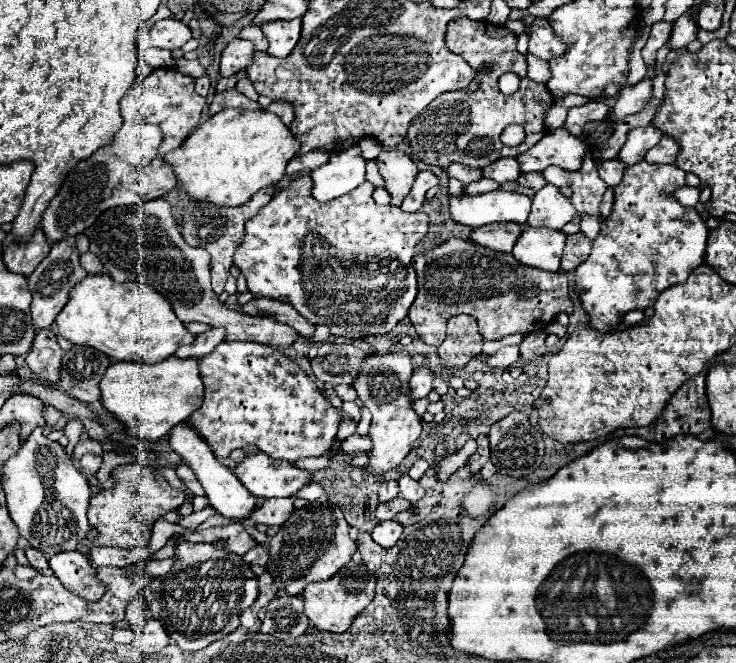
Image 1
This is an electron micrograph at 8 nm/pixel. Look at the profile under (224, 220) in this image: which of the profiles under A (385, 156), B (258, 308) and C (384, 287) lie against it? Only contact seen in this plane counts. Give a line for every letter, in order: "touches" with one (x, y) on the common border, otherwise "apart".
A: apart
B: apart
C: touches (244, 226)

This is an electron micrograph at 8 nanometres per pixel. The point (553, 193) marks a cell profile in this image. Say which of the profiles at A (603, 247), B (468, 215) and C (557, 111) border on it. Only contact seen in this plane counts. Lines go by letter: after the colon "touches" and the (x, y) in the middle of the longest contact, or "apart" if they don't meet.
A: apart
B: touches (529, 212)
C: apart

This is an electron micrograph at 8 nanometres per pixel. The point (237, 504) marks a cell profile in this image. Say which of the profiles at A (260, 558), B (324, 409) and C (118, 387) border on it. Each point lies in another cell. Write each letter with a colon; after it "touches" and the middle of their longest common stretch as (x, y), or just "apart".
A: apart
B: touches (202, 437)
C: touches (176, 425)

